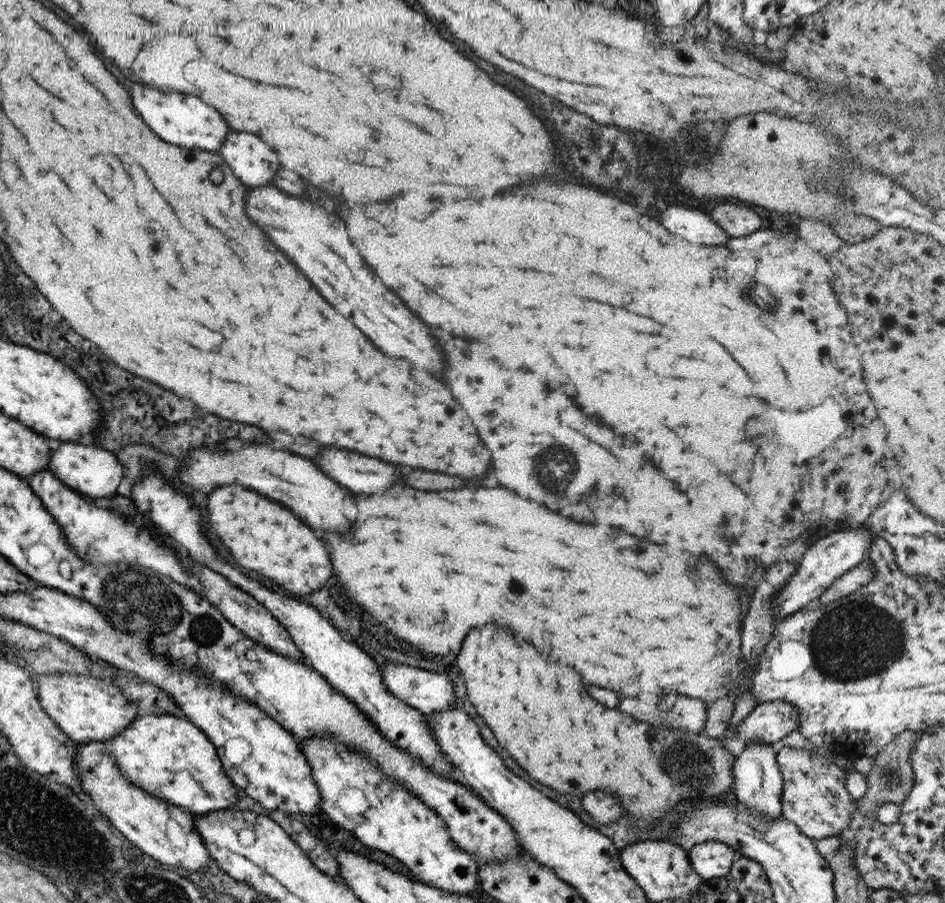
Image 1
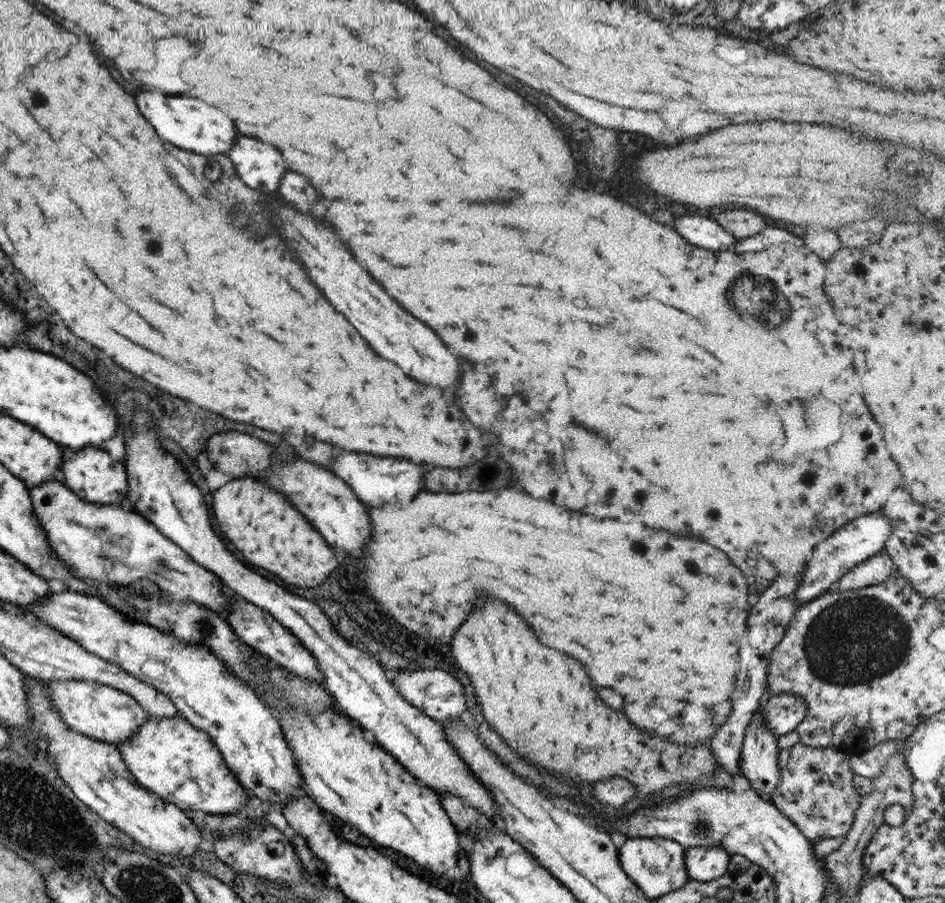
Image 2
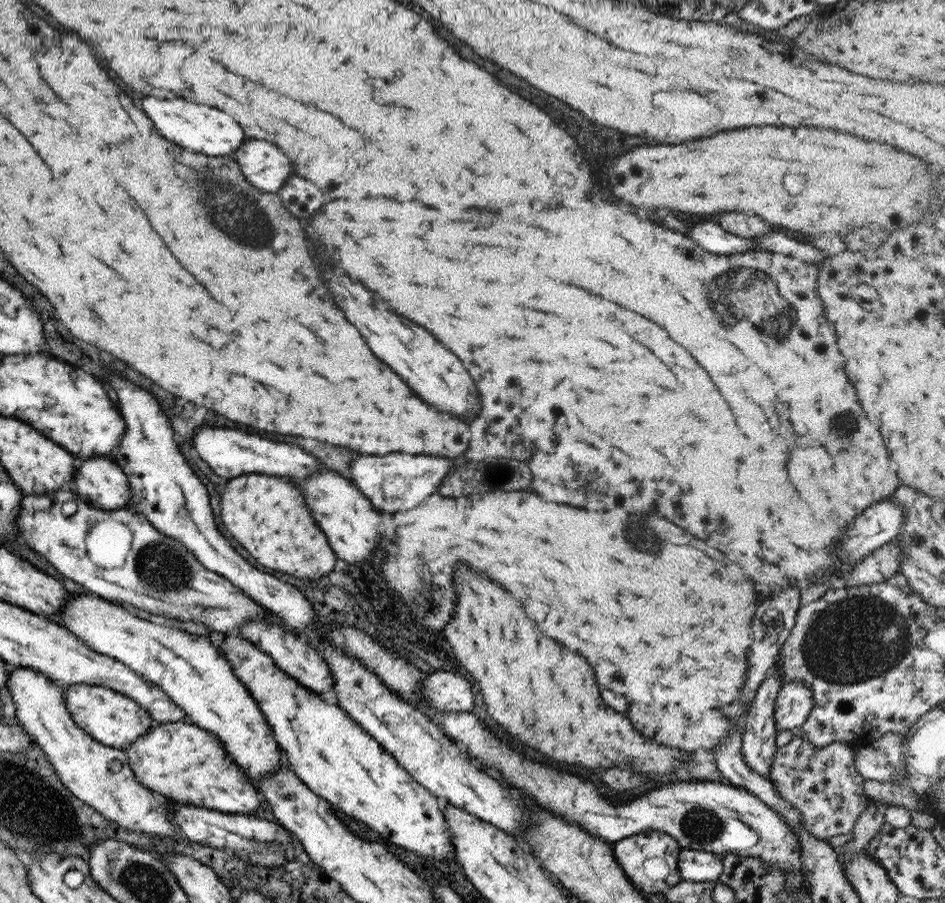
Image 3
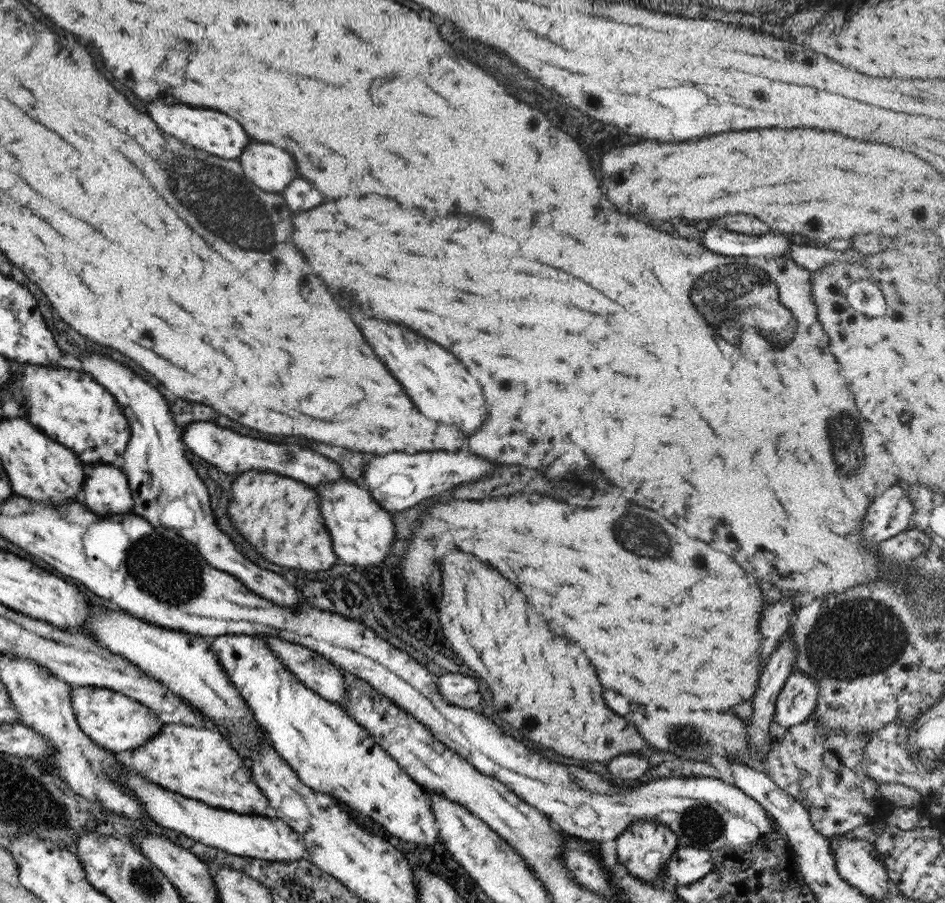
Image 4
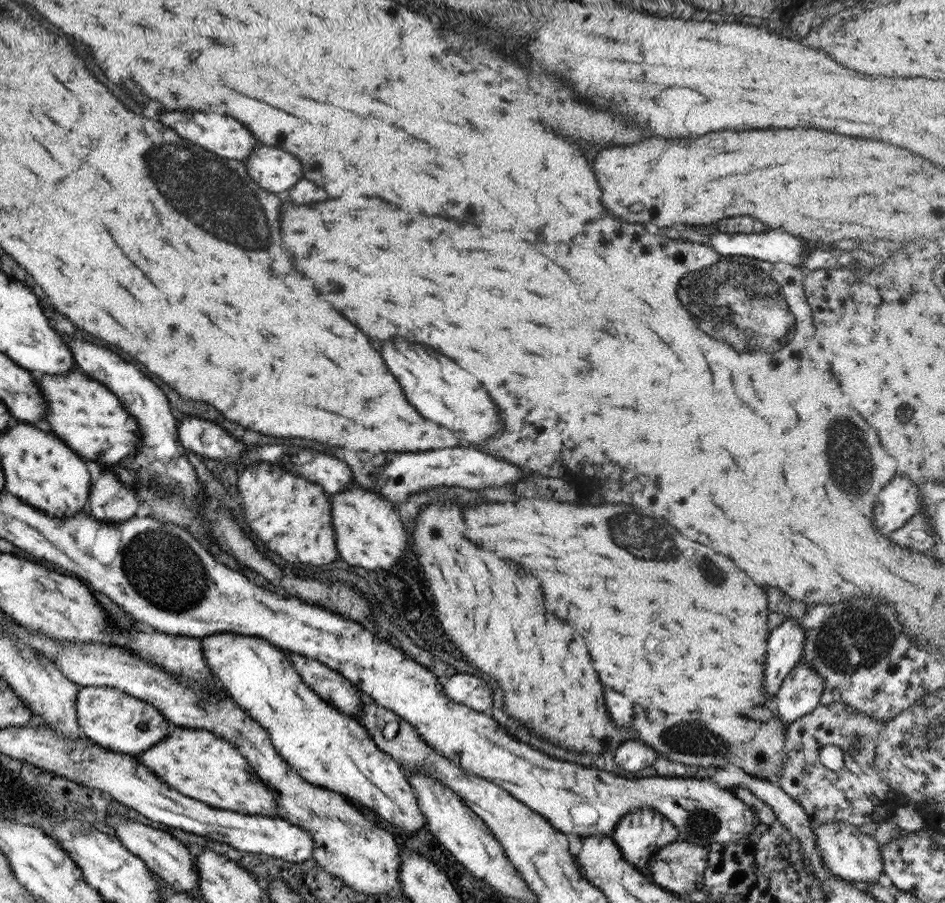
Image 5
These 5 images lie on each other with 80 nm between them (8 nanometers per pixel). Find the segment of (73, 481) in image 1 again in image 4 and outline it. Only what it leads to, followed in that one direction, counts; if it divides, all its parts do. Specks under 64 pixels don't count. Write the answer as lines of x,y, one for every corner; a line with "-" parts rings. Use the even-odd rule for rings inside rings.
115,463
86,465
80,501
93,514
102,516
129,513
133,506
127,479

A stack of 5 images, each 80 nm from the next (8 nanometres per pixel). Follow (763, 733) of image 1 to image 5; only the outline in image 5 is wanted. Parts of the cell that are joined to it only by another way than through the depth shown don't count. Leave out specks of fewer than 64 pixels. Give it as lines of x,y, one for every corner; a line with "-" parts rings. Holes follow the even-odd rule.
805,659
798,663
783,678
779,692
775,694
774,713
785,725
809,715
819,704
823,691
821,677

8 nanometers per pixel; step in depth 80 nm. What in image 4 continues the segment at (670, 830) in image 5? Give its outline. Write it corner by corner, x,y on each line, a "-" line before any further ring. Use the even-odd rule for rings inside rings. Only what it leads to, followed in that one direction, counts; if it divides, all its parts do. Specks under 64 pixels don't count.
640,820
625,827
621,836
615,838
616,860
626,868
629,874
643,882
665,887
664,872
661,870
677,845
675,834
666,826

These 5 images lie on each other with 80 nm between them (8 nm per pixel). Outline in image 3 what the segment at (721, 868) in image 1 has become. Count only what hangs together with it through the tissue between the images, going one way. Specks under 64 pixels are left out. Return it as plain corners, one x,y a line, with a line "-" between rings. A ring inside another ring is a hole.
680,849
676,867
681,881
705,882
719,876
722,864
720,854

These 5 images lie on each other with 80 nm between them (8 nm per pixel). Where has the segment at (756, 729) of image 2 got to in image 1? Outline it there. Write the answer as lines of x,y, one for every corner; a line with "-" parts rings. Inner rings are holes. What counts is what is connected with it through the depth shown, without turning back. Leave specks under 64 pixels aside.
747,741
735,757
731,768
734,779
732,788
737,802
747,807
750,813
759,815
764,821
774,821
777,817
781,817
780,794
783,781
777,762
775,762
775,756
771,743

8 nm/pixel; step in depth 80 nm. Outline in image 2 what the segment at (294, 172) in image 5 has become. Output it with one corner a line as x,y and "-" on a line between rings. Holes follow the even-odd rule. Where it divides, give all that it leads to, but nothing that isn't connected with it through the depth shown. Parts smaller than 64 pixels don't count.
239,136
227,156
243,184
264,194
275,192
279,176
285,172
281,154
277,150
273,152
271,144
255,138

